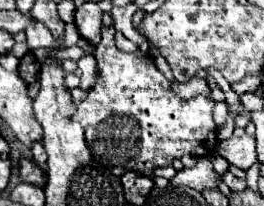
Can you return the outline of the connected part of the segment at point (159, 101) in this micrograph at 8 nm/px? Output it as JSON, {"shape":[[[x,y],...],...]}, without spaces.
{"shape":[[[102,27],[102,41],[92,53],[98,63],[98,79],[74,115],[86,131],[92,157],[116,177],[128,171],[152,177],[156,167],[172,165],[174,159],[186,153],[210,155],[218,143],[216,123],[212,119],[214,101],[202,95],[188,101],[180,99],[150,55],[142,51],[124,53],[114,45],[112,29]]]}

